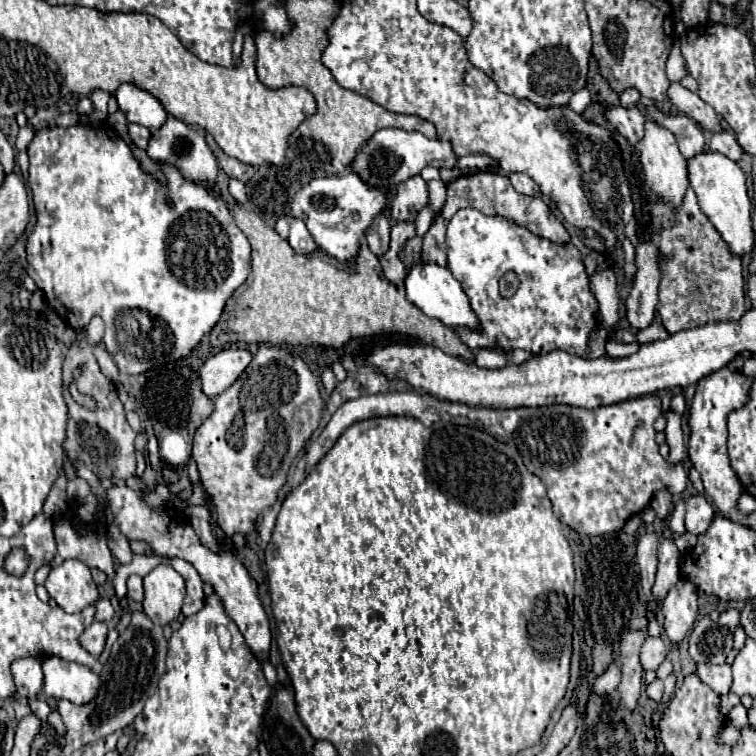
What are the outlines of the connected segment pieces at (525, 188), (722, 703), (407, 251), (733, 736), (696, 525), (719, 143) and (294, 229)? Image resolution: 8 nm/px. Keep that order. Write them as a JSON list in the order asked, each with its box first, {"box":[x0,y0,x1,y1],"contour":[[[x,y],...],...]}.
[{"box":[509,173,541,195],"contour":[[[513,173],[509,179],[511,179],[511,183],[513,183],[517,193],[523,193],[523,195],[541,195],[539,185],[531,177],[527,177],[523,173]]]},{"box":[719,693,739,719],"contour":[[[729,693],[729,695],[719,697],[719,715],[725,719],[727,713],[731,711],[731,707],[735,707],[737,703],[739,703],[739,697],[735,693]]]},{"box":[401,237,421,268],"contour":[[[419,237],[409,239],[409,243],[405,244],[401,254],[403,261],[408,268],[419,263],[419,261],[421,261],[421,239],[419,239]]]},{"box":[719,725,739,745],"contour":[[[725,725],[719,733],[719,743],[723,743],[723,745],[733,745],[737,739],[739,739],[739,731],[731,725]]]},{"box":[685,495,715,535],"contour":[[[703,495],[689,497],[685,513],[685,527],[689,533],[701,535],[703,531],[709,529],[713,517],[715,517],[715,507]]]},{"box":[707,131,743,161],"contour":[[[723,131],[723,133],[715,133],[711,135],[709,139],[709,145],[707,145],[709,151],[719,151],[721,155],[727,155],[731,161],[739,161],[743,157],[743,149],[737,145],[737,139],[731,131]]]},{"box":[287,219,317,253],"contour":[[[291,219],[291,233],[289,233],[287,241],[295,253],[313,253],[317,249],[313,237],[309,235],[309,231],[301,219]]]}]

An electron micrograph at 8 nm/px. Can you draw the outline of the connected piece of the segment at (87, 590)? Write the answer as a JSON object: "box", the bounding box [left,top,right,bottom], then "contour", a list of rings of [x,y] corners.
{"box":[45,559,99,613],"contour":[[[67,559],[53,567],[45,581],[45,589],[67,613],[79,613],[99,597],[89,567],[77,559]]]}

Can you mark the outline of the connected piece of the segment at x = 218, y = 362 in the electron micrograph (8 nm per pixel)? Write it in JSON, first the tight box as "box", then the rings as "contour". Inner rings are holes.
{"box":[199,349,253,399],"contour":[[[225,349],[209,357],[199,369],[201,389],[209,399],[219,397],[247,369],[253,355],[245,349]]]}

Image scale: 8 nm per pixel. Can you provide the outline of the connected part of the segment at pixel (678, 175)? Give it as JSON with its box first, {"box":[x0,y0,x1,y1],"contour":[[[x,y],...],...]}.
{"box":[635,121,689,209],"contour":[[[647,121],[645,137],[635,145],[635,149],[639,151],[639,161],[643,165],[645,179],[647,179],[651,193],[659,201],[667,203],[671,209],[679,209],[683,205],[683,195],[689,187],[689,173],[687,173],[687,159],[681,155],[673,133],[661,125],[657,125],[655,121]]]}

